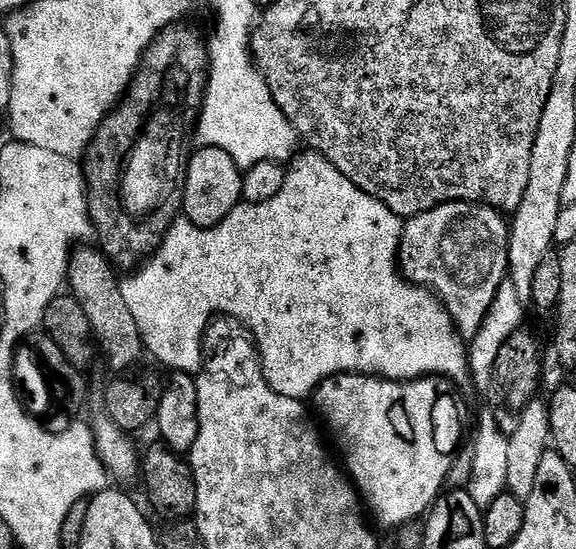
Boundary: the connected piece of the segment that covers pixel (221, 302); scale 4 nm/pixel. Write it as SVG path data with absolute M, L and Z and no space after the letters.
M305 150L305 153L303 153L293 165L291 163L288 165L285 173L285 181L283 182L283 190L279 190L279 194L275 194L275 198L271 198L262 204L247 204L244 202L237 204L235 210L231 210L231 214L227 214L227 218L223 218L223 222L219 222L213 228L200 228L199 226L195 226L190 220L178 218L170 228L167 228L161 245L159 245L156 252L152 253L152 255L150 255L148 259L136 269L136 271L129 274L134 274L134 276L129 276L127 278L125 276L124 279L121 280L123 297L124 301L127 302L128 309L131 310L132 317L135 318L135 323L139 331L141 331L144 351L148 353L149 356L150 354L153 355L159 363L166 364L166 366L169 367L169 370L172 370L173 372L196 374L201 371L203 367L203 341L205 339L205 329L209 327L214 318L221 317L240 320L242 325L248 329L256 343L257 351L261 353L261 367L265 370L265 381L267 381L283 398L291 398L292 400L299 400L302 402L308 401L313 393L317 391L317 387L320 386L325 379L329 376L338 376L344 372L357 372L361 376L382 376L384 380L422 380L425 376L435 376L454 382L460 382L460 380L464 380L464 382L468 381L470 379L469 348L461 333L458 332L457 327L454 326L453 319L449 317L449 312L441 305L440 298L438 298L434 292L429 291L428 288L421 287L419 284L410 284L399 271L399 253L401 250L402 231L402 217L397 216L386 206L386 204L379 202L371 194L359 190L359 186L355 186L355 182L348 180L326 156L322 156L319 152Z

